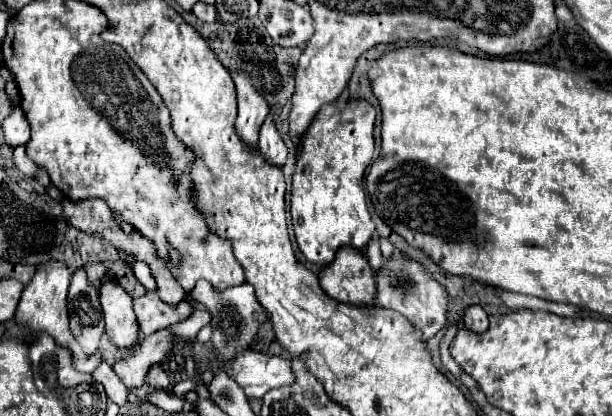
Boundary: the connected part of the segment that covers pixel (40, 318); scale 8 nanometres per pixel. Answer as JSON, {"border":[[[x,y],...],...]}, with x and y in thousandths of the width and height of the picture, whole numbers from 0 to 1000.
{"border":[[[82,625],[75,635],[65,635],[62,654],[56,659],[49,683],[36,702],[36,716],[33,716],[33,731],[29,731],[29,745],[26,745],[26,774],[33,784],[39,784],[42,793],[49,793],[52,803],[65,803],[65,798],[82,803],[92,817],[95,832],[108,832],[108,837],[118,841],[118,870],[121,870],[127,894],[150,899],[150,889],[167,870],[167,861],[163,861],[163,846],[157,846],[154,856],[141,856],[131,841],[131,827],[121,817],[121,808],[118,808],[118,798],[111,788],[108,707],[111,707],[114,668],[118,668],[118,654],[111,649],[111,639],[105,630]]]}

